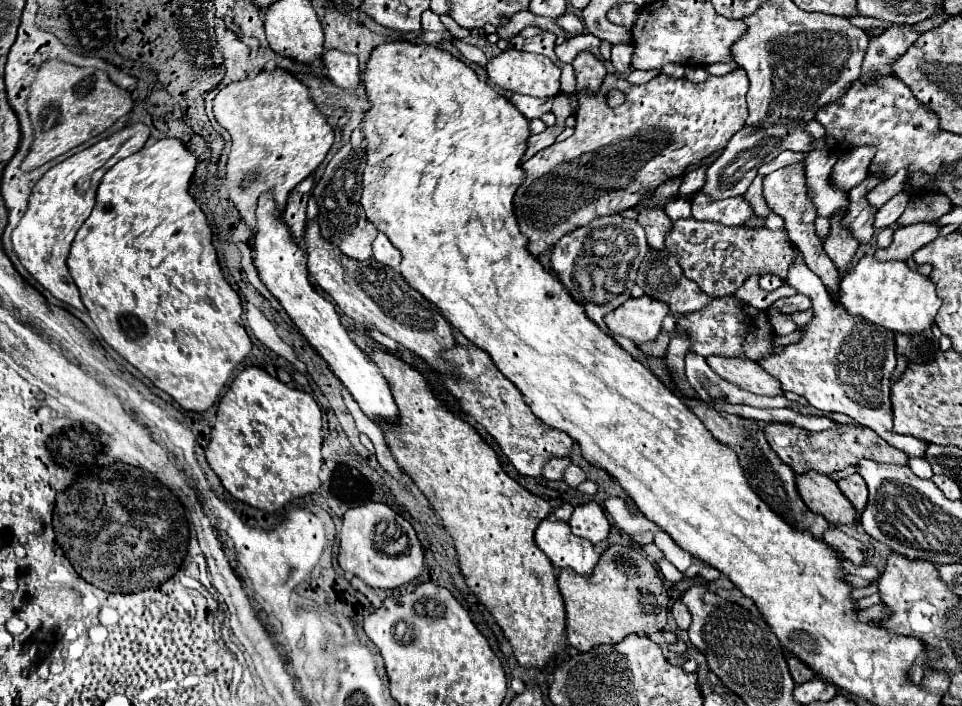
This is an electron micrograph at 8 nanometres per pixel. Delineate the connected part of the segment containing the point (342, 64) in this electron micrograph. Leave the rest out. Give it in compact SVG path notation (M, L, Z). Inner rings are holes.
M326 51L324 67L330 81L342 89L352 89L360 83L360 63L356 55L346 55L342 51Z

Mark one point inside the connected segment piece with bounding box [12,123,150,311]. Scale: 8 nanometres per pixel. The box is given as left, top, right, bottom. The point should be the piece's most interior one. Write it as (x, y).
(61, 201)

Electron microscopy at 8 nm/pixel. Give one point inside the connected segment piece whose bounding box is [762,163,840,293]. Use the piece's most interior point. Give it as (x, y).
(784, 190)

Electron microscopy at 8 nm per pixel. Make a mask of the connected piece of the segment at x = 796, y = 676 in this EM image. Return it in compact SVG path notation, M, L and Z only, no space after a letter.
M790 657L788 659L788 667L790 667L790 675L794 679L794 683L804 683L808 679L814 679L814 671L810 667L806 667L800 659Z

